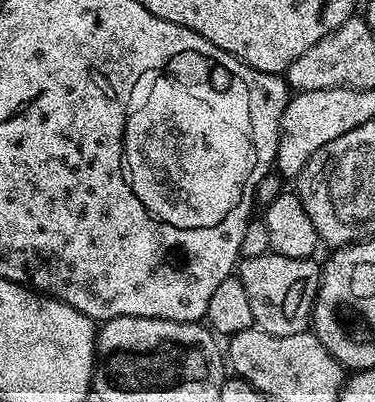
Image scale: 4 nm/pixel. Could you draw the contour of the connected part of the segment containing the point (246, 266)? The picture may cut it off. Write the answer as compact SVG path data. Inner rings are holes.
M270 252L243 258L237 266L237 276L245 284L245 297L253 312L255 326L273 337L305 333L311 325L311 313L319 291L320 263L314 257L290 258Z

